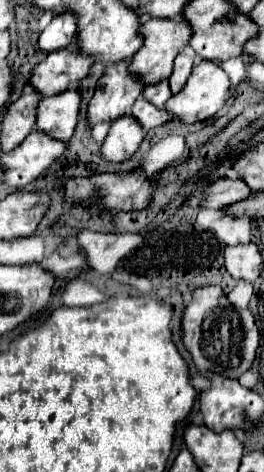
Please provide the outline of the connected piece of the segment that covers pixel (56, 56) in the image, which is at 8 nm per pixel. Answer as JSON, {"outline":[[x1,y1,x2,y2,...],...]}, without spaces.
{"outline":[[74,39,66,49,54,51,52,55,38,63,36,69,32,71,30,83,44,97,62,93,70,83,78,83,88,75,90,67,94,65,92,57,94,55,84,57,82,51,78,49,78,41]]}

